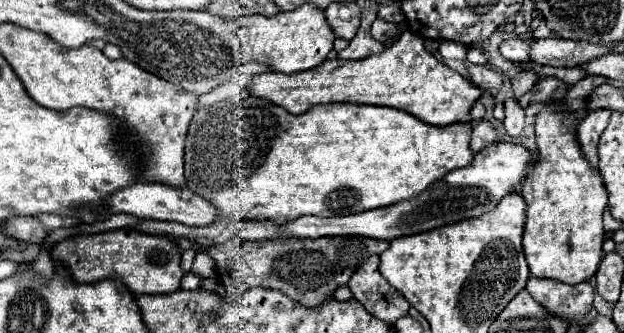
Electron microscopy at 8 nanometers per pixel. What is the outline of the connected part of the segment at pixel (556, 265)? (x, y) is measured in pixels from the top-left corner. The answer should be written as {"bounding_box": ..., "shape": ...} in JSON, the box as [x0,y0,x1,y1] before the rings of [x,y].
{"bounding_box":[522,77,608,285],"shape":[[[586,77],[572,85],[566,95],[552,105],[544,105],[536,115],[536,145],[538,157],[522,183],[522,195],[528,203],[524,229],[524,255],[534,277],[556,279],[568,285],[588,281],[602,259],[602,211],[608,205],[606,187],[598,169],[594,169],[580,151],[576,127],[562,125],[566,113],[584,117],[586,97],[594,87],[606,83],[602,77]]]}

